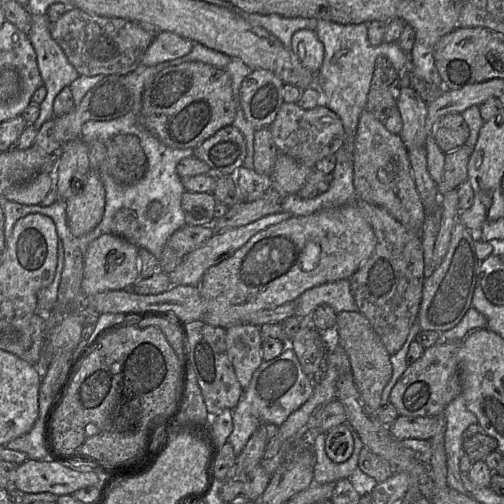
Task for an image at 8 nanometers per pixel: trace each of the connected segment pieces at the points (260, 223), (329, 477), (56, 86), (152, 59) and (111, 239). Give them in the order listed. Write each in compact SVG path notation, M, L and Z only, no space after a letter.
M284 211L278 213L269 214L260 218L259 220L240 226L236 228L227 229L221 232L216 232L208 241L202 246L193 250L184 256L182 262L168 274L171 286L181 285L197 285L201 281L205 272L212 266L224 261L232 254L234 254L239 248L245 245L256 233L265 230L266 228L276 225L282 221L285 221L292 217L292 214Z
M351 428L354 449L349 459L342 463L333 462L325 452L326 433L320 433L315 439L315 466L313 481L317 484L337 482L348 479L358 469L358 458L363 443L358 433Z
M32 15L32 26L27 34L29 41L31 42L34 51L36 53L38 68L40 71L40 75L43 81L44 86L47 89L47 94L44 100L39 105L39 113L41 116L39 117L36 126L41 123L46 122L54 118L53 114L53 102L57 94L64 88L68 87L73 81L77 78L81 77L77 70L70 64L65 53L61 49L61 47L56 43L56 41L52 38L50 32L50 20L48 15Z
M160 31L143 56L141 65L154 66L189 54L194 42L169 32Z
M103 234L93 240L84 256L84 274L81 288L85 296L131 289L140 279L139 247L114 234Z

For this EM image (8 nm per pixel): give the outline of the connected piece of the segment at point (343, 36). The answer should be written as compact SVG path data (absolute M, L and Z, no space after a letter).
M317 20L315 33L324 45L324 59L319 71L322 103L342 120L347 138L355 138L361 113L367 105L368 93L378 58L388 59L398 73L409 68L410 53L404 52L397 42L383 42L373 46L368 40L368 24L339 24Z

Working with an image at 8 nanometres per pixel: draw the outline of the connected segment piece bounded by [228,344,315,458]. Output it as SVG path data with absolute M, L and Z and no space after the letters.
M287 345L285 350L272 360L263 360L253 373L249 386L232 412L233 430L228 437L237 456L260 425L274 424L280 427L291 413L299 409L312 395L314 383L302 369L294 350Z

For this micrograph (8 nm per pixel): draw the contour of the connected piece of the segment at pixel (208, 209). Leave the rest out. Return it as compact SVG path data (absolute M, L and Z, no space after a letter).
M185 191L181 198L181 206L186 224L212 225L215 220L214 210L217 203L212 193Z

